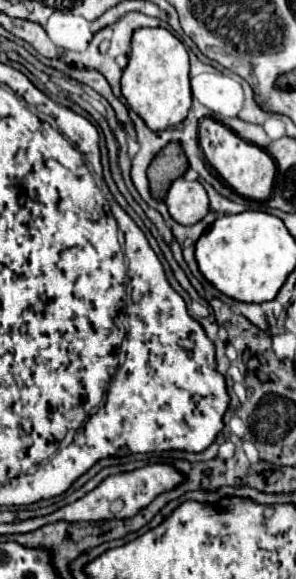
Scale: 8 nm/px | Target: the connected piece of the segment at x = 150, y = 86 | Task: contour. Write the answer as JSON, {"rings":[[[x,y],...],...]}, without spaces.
{"rings":[[[138,28],[132,34],[132,52],[128,56],[128,66],[122,74],[122,96],[128,106],[146,122],[152,130],[164,130],[168,126],[180,124],[190,106],[190,78],[188,78],[188,52],[184,44],[166,28]]]}

